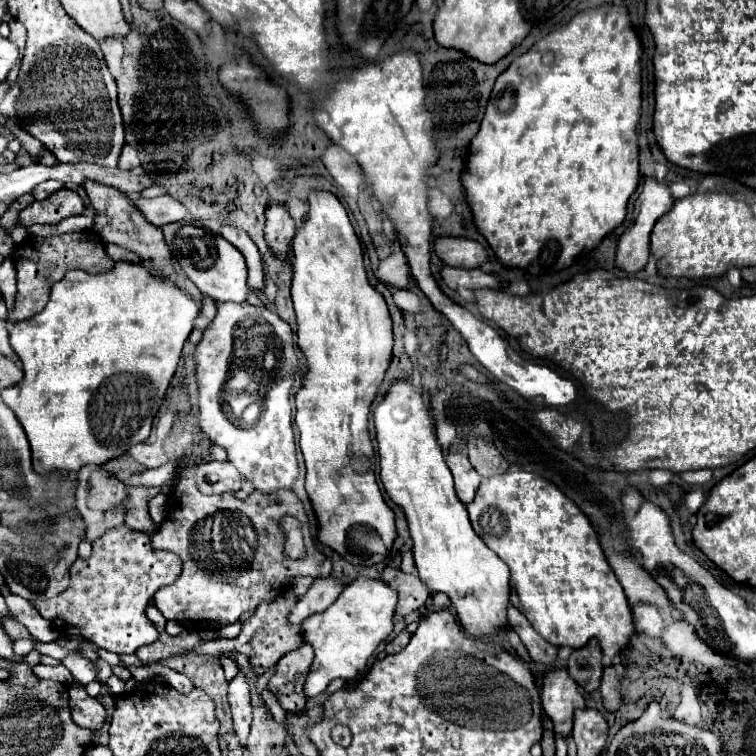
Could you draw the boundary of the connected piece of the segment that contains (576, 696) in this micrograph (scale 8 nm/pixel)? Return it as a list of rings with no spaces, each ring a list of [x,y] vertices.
[[[566,670],[550,672],[542,688],[542,710],[554,724],[554,734],[568,738],[572,730],[572,714],[576,708],[584,708],[584,698],[578,692],[578,684]]]

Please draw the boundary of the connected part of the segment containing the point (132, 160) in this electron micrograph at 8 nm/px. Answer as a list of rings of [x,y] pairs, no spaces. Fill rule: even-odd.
[[[124,146],[122,148],[122,154],[120,154],[120,160],[118,160],[118,168],[122,170],[132,170],[136,168],[140,162],[138,162],[138,156],[136,156],[136,150],[132,146]]]

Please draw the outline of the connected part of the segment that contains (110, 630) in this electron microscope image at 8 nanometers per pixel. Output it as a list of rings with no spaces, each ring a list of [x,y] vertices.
[[[120,524],[92,542],[90,558],[76,558],[70,568],[70,586],[60,596],[30,604],[58,630],[66,630],[66,636],[82,636],[108,652],[134,654],[136,648],[156,642],[158,632],[146,618],[146,606],[154,592],[172,584],[180,572],[182,560],[176,554],[154,550],[150,534]]]

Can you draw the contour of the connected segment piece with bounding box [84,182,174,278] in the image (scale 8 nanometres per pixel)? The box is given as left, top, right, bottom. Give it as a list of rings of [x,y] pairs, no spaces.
[[[86,182],[84,188],[86,188],[86,194],[96,212],[94,214],[94,230],[102,236],[102,240],[106,244],[112,242],[120,248],[134,252],[154,276],[170,278],[170,274],[174,274],[174,266],[172,266],[172,254],[164,242],[162,230],[144,222],[144,216],[136,210],[136,206],[126,198],[124,192],[120,192],[112,186],[106,186],[106,184],[96,184],[96,182]]]

